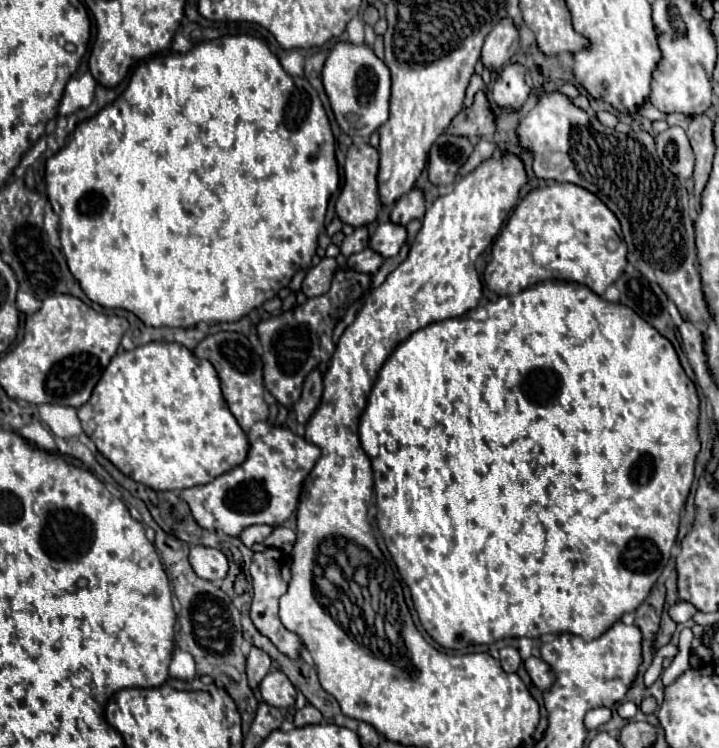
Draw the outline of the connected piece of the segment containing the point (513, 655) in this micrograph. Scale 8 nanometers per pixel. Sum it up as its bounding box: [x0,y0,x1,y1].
[499,647,521,673]

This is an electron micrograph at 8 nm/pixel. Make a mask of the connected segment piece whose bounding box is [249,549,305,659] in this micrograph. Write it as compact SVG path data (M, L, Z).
M265 549L263 553L255 553L253 555L253 561L251 561L251 567L249 567L249 573L251 573L251 585L253 585L253 605L251 605L251 619L255 623L255 627L267 635L273 645L285 653L287 657L291 659L297 659L297 649L305 647L303 641L287 631L277 615L277 609L279 609L279 597L287 591L287 585L289 585L289 579L291 579L291 557L285 555L281 549Z

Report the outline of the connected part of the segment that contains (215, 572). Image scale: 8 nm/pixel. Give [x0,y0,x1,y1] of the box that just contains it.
[189,545,229,581]

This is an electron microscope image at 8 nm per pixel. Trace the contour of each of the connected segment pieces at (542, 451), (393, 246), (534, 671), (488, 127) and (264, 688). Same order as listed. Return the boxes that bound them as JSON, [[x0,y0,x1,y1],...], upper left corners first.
[[359,283,697,649],[371,223,407,257],[523,657,555,691],[447,91,495,137],[261,671,295,709]]

